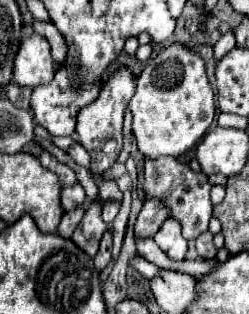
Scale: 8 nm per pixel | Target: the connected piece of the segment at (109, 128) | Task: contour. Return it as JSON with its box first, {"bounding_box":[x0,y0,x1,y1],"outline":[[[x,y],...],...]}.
{"bounding_box":[75,64,135,174],"outline":[[[121,64],[121,66],[117,66],[111,72],[109,80],[103,84],[103,88],[99,92],[99,98],[93,100],[91,104],[87,104],[79,112],[79,120],[77,120],[75,132],[77,132],[79,144],[91,156],[91,162],[93,162],[91,172],[93,174],[103,174],[117,160],[117,154],[119,154],[119,150],[123,146],[123,134],[121,134],[121,130],[123,130],[123,116],[125,116],[125,108],[127,108],[133,92],[135,92],[135,74],[131,72],[129,66]]]}

